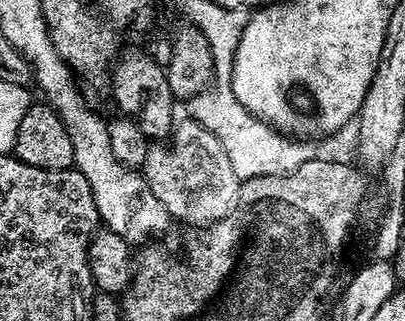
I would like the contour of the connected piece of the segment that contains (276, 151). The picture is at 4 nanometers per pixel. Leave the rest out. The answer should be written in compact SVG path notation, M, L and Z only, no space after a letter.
M191 100L188 105L188 113L209 133L216 135L216 139L220 139L240 179L263 177L264 175L284 175L296 171L304 163L315 160L316 153L308 142L293 141L290 138L293 136L266 124L261 117L253 117L239 101L234 100L231 104L217 105L215 109L210 108L210 105L200 107Z

